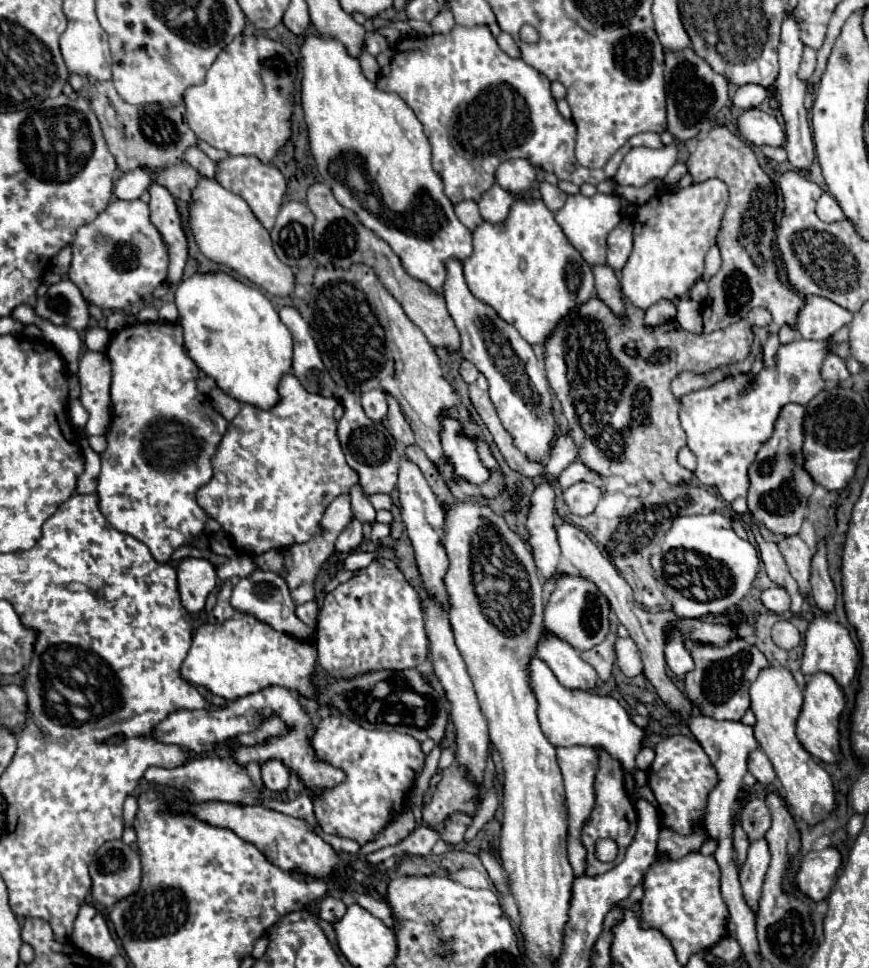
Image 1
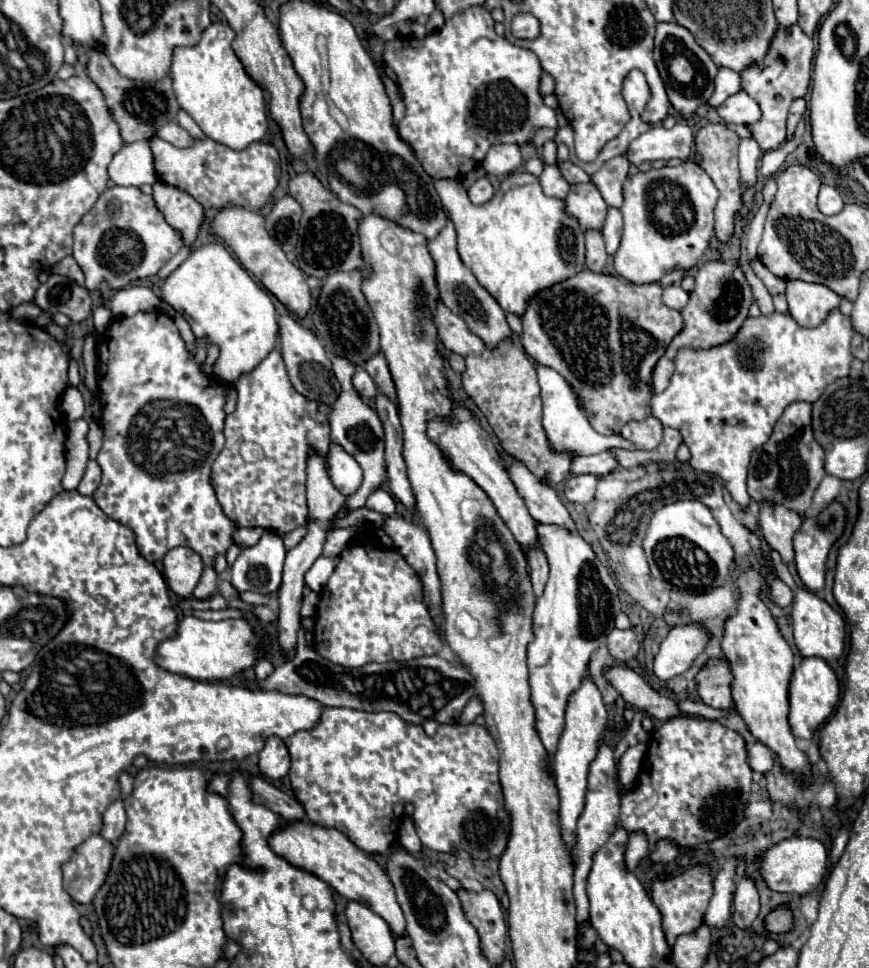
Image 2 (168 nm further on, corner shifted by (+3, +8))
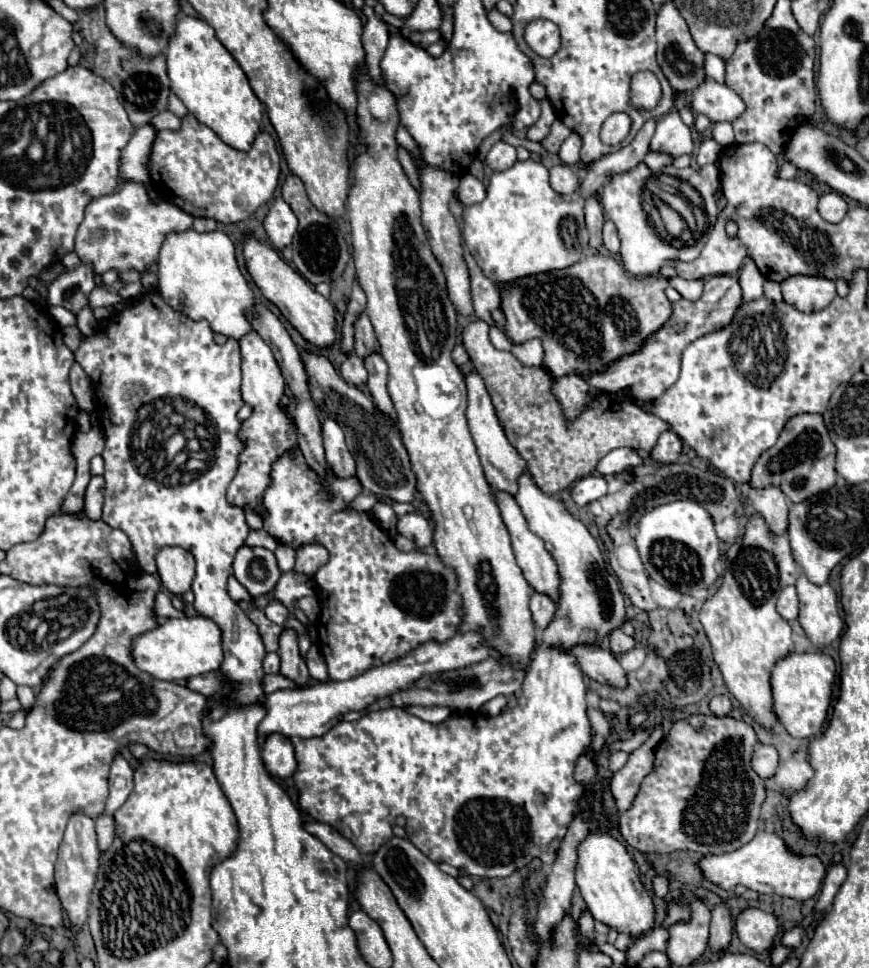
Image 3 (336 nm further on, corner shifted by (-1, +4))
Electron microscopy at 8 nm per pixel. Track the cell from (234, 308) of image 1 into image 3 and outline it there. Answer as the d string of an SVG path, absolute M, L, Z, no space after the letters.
M193 228L169 232L157 258L157 276L157 288L171 306L193 320L207 320L213 332L241 340L241 336L253 330L245 318L245 310L253 306L255 296L237 266L235 246L225 232L197 232Z

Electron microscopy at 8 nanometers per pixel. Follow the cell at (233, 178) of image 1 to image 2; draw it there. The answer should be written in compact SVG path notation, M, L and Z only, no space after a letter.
M155 136L151 140L151 152L155 158L155 172L159 180L191 194L203 208L219 210L225 206L243 206L259 210L271 200L271 194L277 188L279 154L271 144L253 142L245 150L237 152L205 138L195 140L191 148L179 150Z

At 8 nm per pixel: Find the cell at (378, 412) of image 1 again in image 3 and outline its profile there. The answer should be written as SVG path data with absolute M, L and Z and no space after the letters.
M353 352L345 358L345 362L339 366L339 374L343 376L345 382L353 386L365 386L367 384L367 370L363 366L363 360Z

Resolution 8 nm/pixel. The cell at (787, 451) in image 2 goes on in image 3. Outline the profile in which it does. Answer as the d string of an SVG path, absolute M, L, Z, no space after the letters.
M801 414L791 418L785 430L781 432L777 444L769 448L765 454L761 454L751 474L751 486L763 488L763 486L775 484L777 488L783 490L785 496L789 496L791 502L803 502L831 488L835 484L835 478L837 478L835 446L833 446L833 440L829 438L823 416Z

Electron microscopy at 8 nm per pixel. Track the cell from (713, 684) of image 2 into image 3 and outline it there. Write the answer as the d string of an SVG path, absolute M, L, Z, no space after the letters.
M715 696L711 698L709 708L715 716L727 716L731 712L731 700L727 696Z

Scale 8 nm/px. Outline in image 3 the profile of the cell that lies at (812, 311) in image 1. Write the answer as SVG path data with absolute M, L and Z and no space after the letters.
M795 274L781 282L781 292L785 302L793 304L801 312L823 310L837 296L833 280L807 274Z

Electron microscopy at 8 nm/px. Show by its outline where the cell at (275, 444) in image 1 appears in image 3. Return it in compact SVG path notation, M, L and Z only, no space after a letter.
M253 330L245 334L239 340L239 344L241 344L241 358L243 358L241 396L247 404L253 406L253 414L249 420L243 422L243 428L241 428L241 440L245 442L245 450L239 456L241 464L233 482L229 484L227 498L235 506L243 508L245 504L249 504L255 512L261 512L261 494L265 492L265 486L269 486L269 470L271 470L273 458L277 458L291 446L297 446L297 434L295 434L295 424L289 420L287 410L279 406L279 400L285 394L285 378L275 362L271 348Z

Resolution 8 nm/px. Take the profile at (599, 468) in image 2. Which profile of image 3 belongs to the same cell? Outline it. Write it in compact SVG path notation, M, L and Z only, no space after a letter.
M617 448L611 450L599 464L597 464L597 472L607 476L607 474L619 474L627 468L635 468L643 464L643 458L637 454L637 450L633 448Z

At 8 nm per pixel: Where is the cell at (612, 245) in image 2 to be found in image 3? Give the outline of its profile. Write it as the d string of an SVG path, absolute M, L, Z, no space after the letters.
M607 220L605 226L603 226L603 246L611 254L619 252L619 236L617 236L617 228L615 228L615 224L611 220Z

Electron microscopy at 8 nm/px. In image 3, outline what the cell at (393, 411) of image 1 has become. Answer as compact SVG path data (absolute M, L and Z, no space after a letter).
M365 310L357 316L353 328L355 328L355 352L361 358L365 358L369 352L379 352L379 348L377 348L379 344L377 344L375 332L373 332L371 320L369 320L369 316L367 316Z

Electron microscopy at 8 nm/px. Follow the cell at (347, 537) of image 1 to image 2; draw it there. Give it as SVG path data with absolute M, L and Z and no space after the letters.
M333 358L333 372L341 384L341 394L337 398L337 402L333 402L331 406L331 416L329 416L329 422L331 422L331 442L337 442L337 446L341 446L347 454L351 454L365 478L363 478L363 484L361 488L349 496L343 504L343 508L347 510L357 510L359 506L365 506L365 500L371 492L379 490L381 484L387 480L387 470L385 470L385 434L383 434L383 426L381 426L381 418L377 418L377 412L373 408L369 408L361 396L357 394L357 390L353 390L353 384L351 384L351 378L355 374L355 366L345 360L345 358Z

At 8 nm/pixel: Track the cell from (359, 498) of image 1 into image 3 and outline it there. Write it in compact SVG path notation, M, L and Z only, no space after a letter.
M327 418L323 422L323 426L321 426L321 436L323 436L325 458L327 458L329 466L333 466L335 474L341 476L341 478L355 476L355 460L353 460L351 452L347 450L343 432L337 426L337 422L333 422L333 420Z

